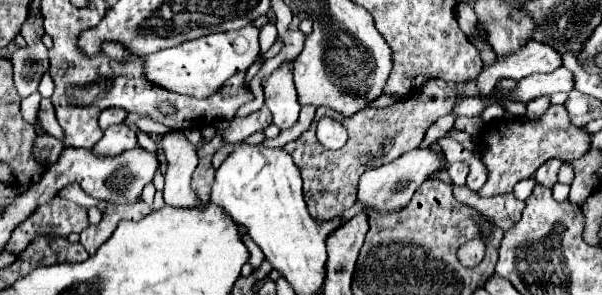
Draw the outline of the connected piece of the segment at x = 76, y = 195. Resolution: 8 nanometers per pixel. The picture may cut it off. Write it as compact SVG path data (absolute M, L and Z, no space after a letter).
M77 182L67 184L67 186L61 190L61 196L65 196L65 198L67 198L67 200L71 200L71 202L77 202L77 204L81 204L81 206L85 206L85 208L95 206L95 204L99 204L99 202L101 202L101 200L89 198L89 196L83 192L83 188L81 188Z

